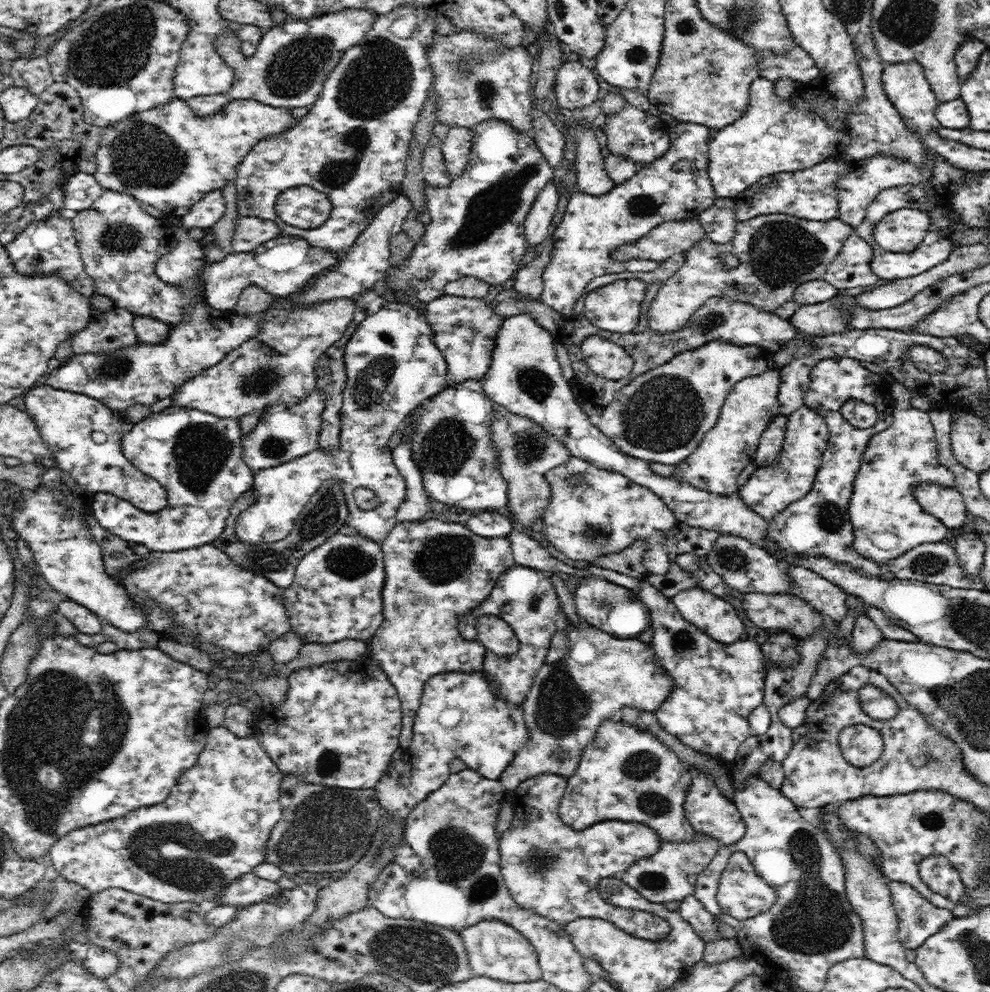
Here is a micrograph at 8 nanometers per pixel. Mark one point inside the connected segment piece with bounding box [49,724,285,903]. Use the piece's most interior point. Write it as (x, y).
(213, 827)

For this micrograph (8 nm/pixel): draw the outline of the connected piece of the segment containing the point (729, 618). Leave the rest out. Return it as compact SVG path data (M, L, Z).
M700 587L681 591L670 601L677 607L677 610L686 621L697 626L717 642L732 644L740 640L744 630L744 622L740 620L738 610L733 606L733 601L716 597L716 595L708 593Z

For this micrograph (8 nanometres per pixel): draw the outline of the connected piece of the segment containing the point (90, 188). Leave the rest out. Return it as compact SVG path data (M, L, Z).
M78 171L68 178L64 187L64 208L80 212L92 206L100 198L103 188L98 184L95 176Z

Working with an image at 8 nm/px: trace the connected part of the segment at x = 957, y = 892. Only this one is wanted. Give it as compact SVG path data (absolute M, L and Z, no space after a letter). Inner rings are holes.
M944 856L924 857L919 864L919 875L932 892L948 898L952 903L967 903L964 883L954 865Z

